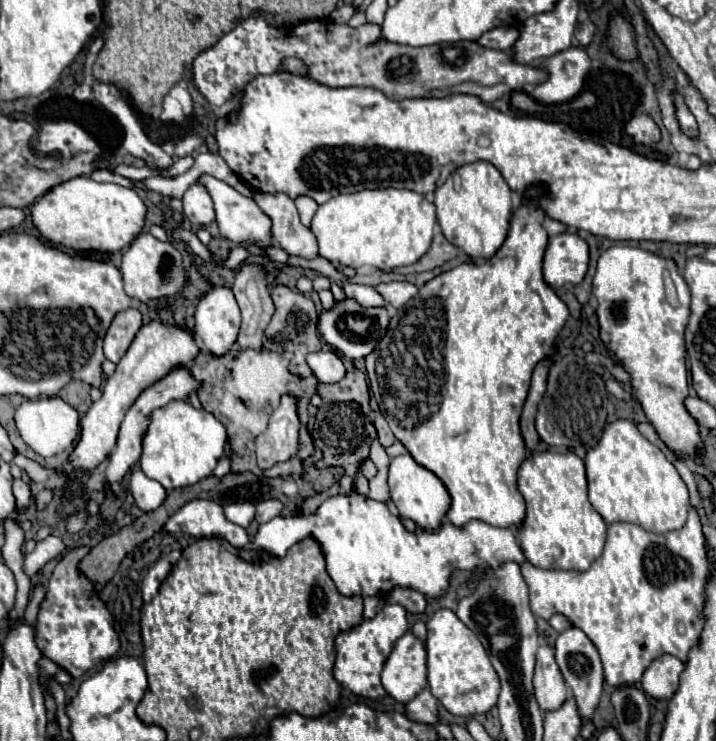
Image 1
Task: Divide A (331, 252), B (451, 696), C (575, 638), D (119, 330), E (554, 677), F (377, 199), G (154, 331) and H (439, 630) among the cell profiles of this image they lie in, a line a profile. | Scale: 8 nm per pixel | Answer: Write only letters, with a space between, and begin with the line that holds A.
A F
B H
C
D
E
G

